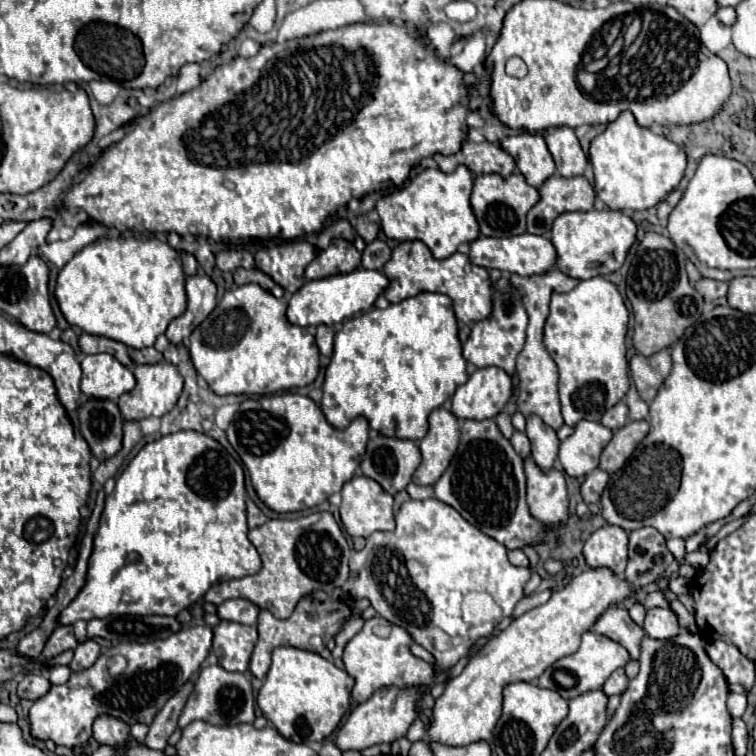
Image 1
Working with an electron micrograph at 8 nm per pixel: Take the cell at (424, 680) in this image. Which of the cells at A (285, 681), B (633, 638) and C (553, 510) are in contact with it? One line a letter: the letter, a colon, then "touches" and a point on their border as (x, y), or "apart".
A: touches (353, 685)
B: apart
C: apart

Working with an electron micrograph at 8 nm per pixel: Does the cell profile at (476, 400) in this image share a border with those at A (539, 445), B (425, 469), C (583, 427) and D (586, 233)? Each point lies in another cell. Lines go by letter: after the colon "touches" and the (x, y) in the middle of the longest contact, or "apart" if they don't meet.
A: apart
B: touches (455, 416)
C: apart
D: apart

